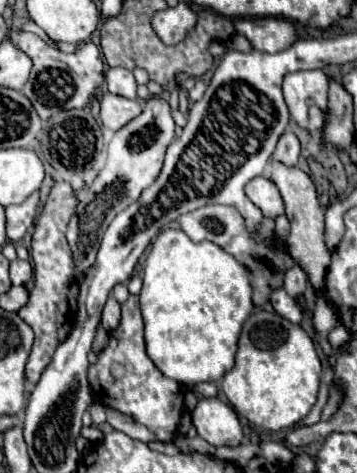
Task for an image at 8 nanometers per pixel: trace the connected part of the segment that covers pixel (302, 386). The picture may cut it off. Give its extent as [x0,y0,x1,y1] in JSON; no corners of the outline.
[223,311,321,431]

